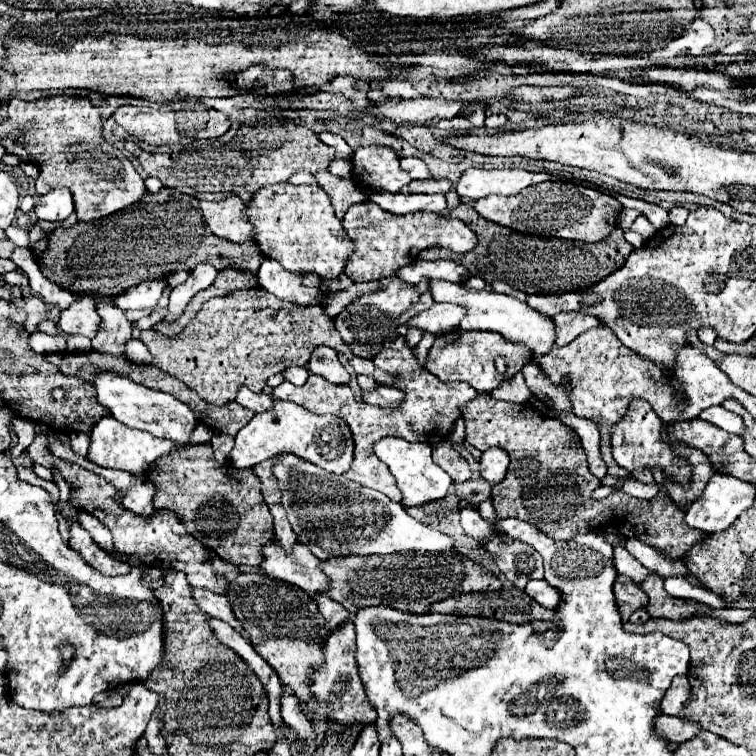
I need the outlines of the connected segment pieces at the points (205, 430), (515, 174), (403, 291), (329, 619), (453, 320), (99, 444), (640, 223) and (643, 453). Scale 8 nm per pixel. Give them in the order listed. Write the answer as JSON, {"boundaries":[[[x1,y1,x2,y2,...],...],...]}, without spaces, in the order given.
{"boundaries":[[[198,423,196,425,196,429,192,431,192,435,190,435,190,441,184,445,184,447,192,447,192,445,204,445,204,443,208,443,210,439,212,439,212,429,210,427,206,427,206,425,202,425,202,423]],[[470,167,462,173,462,179,456,185,460,197,482,199,488,195,516,195,518,181,520,189,532,185,530,181,538,179,538,173,524,169,476,169]],[[396,275,382,277,378,279,378,283,380,283,378,291,356,297,350,305,344,307,344,311,338,317,334,317,334,327,338,329,344,343,352,349,356,357,364,357,364,359,372,359,376,353,380,353,380,349,388,349,388,345,396,341,400,315,420,299,420,291,416,289,416,285,410,285,398,279]],[[328,595,316,597,316,605,318,605,318,611,324,615,326,627,330,631,334,631,338,625,342,625,344,621,348,621,348,617,350,617,350,613,340,603,332,601]],[[434,303,430,309,418,313,416,317,412,317,408,321,410,327,418,327,424,331,430,331,434,335,442,335,454,327,458,327,458,323,464,317,464,309,460,305,452,305,452,303]],[[106,415,92,427,90,447,88,447,86,457,88,457,88,461,93,462,98,467,122,469,122,471,128,471,128,473,134,473,134,475,144,475,150,463,154,463,162,455,168,455,176,449,184,449,184,447,178,441,168,441,168,439,162,439,162,437,154,437,148,431,130,429,130,427,122,425,120,421,116,421,112,415]],[[642,215,632,223,632,227,630,227,630,229,632,229,632,231,636,231,638,235,642,235,644,239,650,239,650,237,656,233,656,229,654,229,654,227,648,223,648,219,646,219,646,217,642,217]],[[634,399,628,407,628,415,612,429,614,461,620,467,624,467,626,471,642,469,642,467,648,467,648,469,660,467,662,473,684,483,690,479,690,467,686,461,676,457,676,453,672,453,670,445,664,445,660,441,660,425,662,425,662,421,660,421,660,417,656,417,656,411,652,409,652,405,648,405,644,399]]]}

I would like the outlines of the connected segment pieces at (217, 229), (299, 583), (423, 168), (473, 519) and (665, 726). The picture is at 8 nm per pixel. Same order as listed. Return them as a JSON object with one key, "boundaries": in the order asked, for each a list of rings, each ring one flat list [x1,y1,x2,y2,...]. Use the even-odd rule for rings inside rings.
{"boundaries":[[[230,195,222,201,200,201,204,219,214,235,240,243,240,241,254,241,256,233,252,233,252,223,244,217,244,203,240,197]],[[274,541,264,545,262,567,270,577,304,589,312,599,320,593,328,593,332,587,328,575,320,569,320,559,314,557,302,543,296,543,292,553,282,551]],[[404,157,404,159,400,159,400,165,404,171,410,173,412,179,430,179,432,177,428,165,418,157]],[[462,507,460,521,462,521,462,529,466,531,466,535,476,539,478,543,484,543,486,539,490,539,494,535,494,525,484,521,476,507]],[[660,715,656,719,656,731,672,743,684,743,700,733,700,725,692,725,692,721,684,721,682,717]]]}

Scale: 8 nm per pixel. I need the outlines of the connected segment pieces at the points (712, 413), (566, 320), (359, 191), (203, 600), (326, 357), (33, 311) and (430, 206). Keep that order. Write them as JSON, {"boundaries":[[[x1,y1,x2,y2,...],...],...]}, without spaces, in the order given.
{"boundaries":[[[722,405,718,407,708,407,706,411,700,413,700,417,704,421,710,421,710,423,716,423,716,427,724,429,724,431,736,435,741,435,744,431,744,423,742,423,742,417,738,417,736,413,724,409]],[[561,312,554,317,554,323,557,325,556,345,559,347,566,346,576,335,596,329,602,325,600,319,590,317,590,315,580,315,578,312]],[[330,171,316,173,316,183,328,193,338,219,344,217,344,213,348,211,350,205,366,199,366,191,360,185,356,185,356,181,340,179,340,177,332,175]],[[194,589,194,599,200,609,204,609,212,617,220,617,220,621,232,625,232,629,236,629,236,633,240,633,248,641,248,631,240,625,240,621,236,621,236,615,228,605,228,597,212,593,208,589]],[[326,345,322,347,316,347,312,351,312,357,310,357,310,363,308,363,308,369,316,375,322,375,326,381,330,383,350,383,350,373,344,369,344,365,338,361,338,355,336,351,328,349]],[[30,295,30,297,18,297,18,299,10,299,12,305,16,305,18,309,24,309,26,313,26,321,24,321,24,329,28,333,36,333,38,331,38,323,48,319,48,309,42,297,38,295]],[[370,191,368,197,378,203,384,211,406,215,418,211,434,211,442,213,446,209,444,195,402,195,402,193,388,193,388,191]]]}

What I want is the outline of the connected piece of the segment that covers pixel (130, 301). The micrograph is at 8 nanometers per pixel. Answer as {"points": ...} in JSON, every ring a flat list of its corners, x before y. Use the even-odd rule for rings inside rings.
{"points":[[160,279,138,283,136,287,124,291,120,297,116,297,116,305,122,309,152,311,152,309,156,309,156,305,162,297,162,289,164,289,164,283]]}

